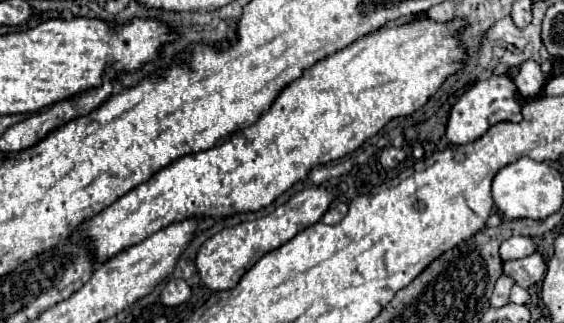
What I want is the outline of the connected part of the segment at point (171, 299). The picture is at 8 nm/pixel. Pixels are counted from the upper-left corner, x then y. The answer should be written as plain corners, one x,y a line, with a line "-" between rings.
169,279
165,289
161,291
161,301
167,307
181,305
191,297
191,287
187,285
185,279

